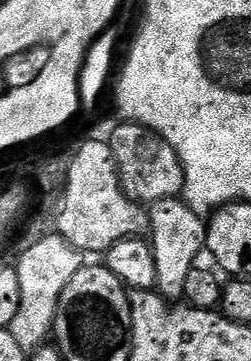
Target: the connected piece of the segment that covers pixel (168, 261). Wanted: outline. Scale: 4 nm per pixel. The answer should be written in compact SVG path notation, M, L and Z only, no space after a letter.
M182 198L156 199L149 207L149 242L157 267L155 290L168 301L179 301L185 293L185 281L197 265L199 254L204 254L207 223L200 212L194 211Z

